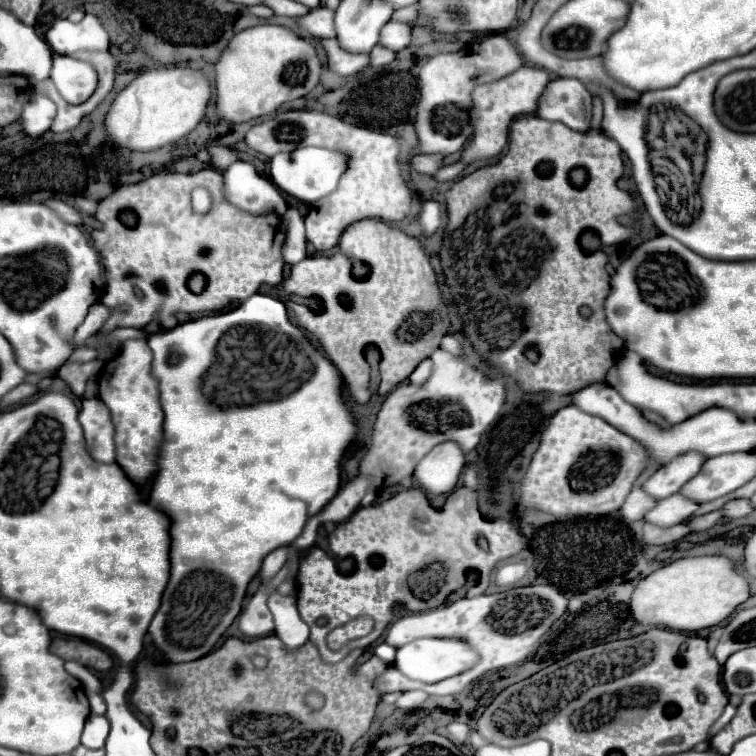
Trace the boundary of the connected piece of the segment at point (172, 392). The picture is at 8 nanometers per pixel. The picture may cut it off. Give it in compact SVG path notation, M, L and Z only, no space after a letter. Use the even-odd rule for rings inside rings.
M254 294L250 296L240 306L226 313L219 313L210 316L204 316L196 320L190 320L183 324L178 324L172 330L164 330L158 332L154 336L148 338L148 346L152 350L152 376L158 380L158 388L160 388L160 402L162 402L162 410L164 410L164 438L160 444L160 452L158 452L158 472L154 474L152 480L152 490L150 490L150 504L154 504L154 508L162 510L164 514L168 514L170 518L170 580L168 586L164 590L162 596L162 606L158 608L148 632L154 638L156 646L166 654L170 664L178 664L178 662L190 662L190 660L198 660L202 656L206 656L214 644L218 642L218 638L224 634L224 630L234 622L234 618L238 616L240 608L242 608L242 598L246 594L248 582L258 574L262 560L276 548L284 546L284 544L292 544L296 540L296 536L302 532L306 520L310 516L314 516L316 512L320 512L328 500L336 494L338 486L340 486L340 458L346 450L346 446L352 442L352 438L356 436L356 424L352 422L352 416L346 408L346 404L340 398L340 372L334 368L334 364L330 364L318 350L314 350L314 346L304 338L302 330L296 328L294 324L290 324L288 316L286 316L286 308L284 304L274 298L274 296L266 296L266 294ZM240 322L252 322L252 324L262 324L262 326L274 326L274 330L280 330L284 334L288 334L290 338L294 338L298 344L302 344L302 348L306 350L306 354L310 356L314 368L314 374L308 382L304 382L304 386L300 386L300 390L294 390L292 394L272 400L272 402L256 402L256 406L234 406L228 410L216 410L216 406L212 406L210 402L204 402L204 394L200 394L200 386L196 386L196 382L200 382L200 374L204 374L204 370L208 370L208 366L212 364L212 350L216 348L216 342L220 338L220 334L224 334L224 330L229 330L240 324Z

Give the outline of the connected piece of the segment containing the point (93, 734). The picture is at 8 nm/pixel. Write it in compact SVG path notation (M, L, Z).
M90 714L88 720L86 720L86 748L90 750L96 750L96 748L102 748L104 742L106 742L106 736L108 736L108 730L110 730L110 722L106 716L96 716L96 714Z

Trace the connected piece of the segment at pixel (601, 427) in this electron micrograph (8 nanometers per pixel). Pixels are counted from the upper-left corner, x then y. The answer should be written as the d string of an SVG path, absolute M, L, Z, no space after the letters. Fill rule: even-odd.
M566 406L566 408L558 410L550 418L550 422L542 428L540 446L534 452L526 474L520 480L520 504L524 508L540 510L540 512L546 512L552 516L572 516L572 518L610 516L612 512L616 512L622 506L622 502L630 494L634 480L640 476L642 468L644 468L644 448L636 440L618 432L616 428L612 428L598 416L590 416L574 406ZM590 452L616 454L618 472L614 474L610 484L596 488L594 492L572 490L570 480L568 480L572 466Z

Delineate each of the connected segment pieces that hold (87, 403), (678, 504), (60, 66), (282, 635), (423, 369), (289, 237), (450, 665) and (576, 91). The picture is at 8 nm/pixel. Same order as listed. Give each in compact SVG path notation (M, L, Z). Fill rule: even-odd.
M100 398L82 400L78 422L82 424L84 440L90 456L96 462L104 462L104 464L114 462L114 440L112 440L114 428L106 404Z
M672 494L664 500L660 500L646 516L644 520L654 524L654 526L674 526L680 522L686 522L694 510L698 508L698 504L688 502L686 498L680 498L680 494Z
M54 54L50 78L60 96L70 104L88 100L88 96L96 88L96 70L92 70L92 64L68 56Z
M272 592L268 608L274 616L274 634L282 640L286 650L296 650L308 642L308 624L300 618L294 596L282 596Z
M422 360L420 364L418 364L418 368L410 374L410 382L424 382L424 378L428 378L428 374L430 374L430 360Z
M288 208L282 216L282 224L286 226L286 240L282 246L282 258L288 264L298 264L306 258L306 236L304 236L304 218L296 208Z
M420 638L420 640L414 640L406 646L402 646L396 652L394 666L404 676L408 676L410 680L418 680L418 682L424 682L424 684L434 684L434 682L440 682L444 678L450 678L450 676L456 676L456 674L468 670L474 662L476 662L476 652L470 646L464 646L464 642L444 640L444 638L442 640L438 640L438 638Z
M558 78L550 82L544 90L544 98L540 98L540 112L544 120L550 122L562 122L572 130L588 130L590 118L592 118L592 96L584 88L584 84L576 78Z

